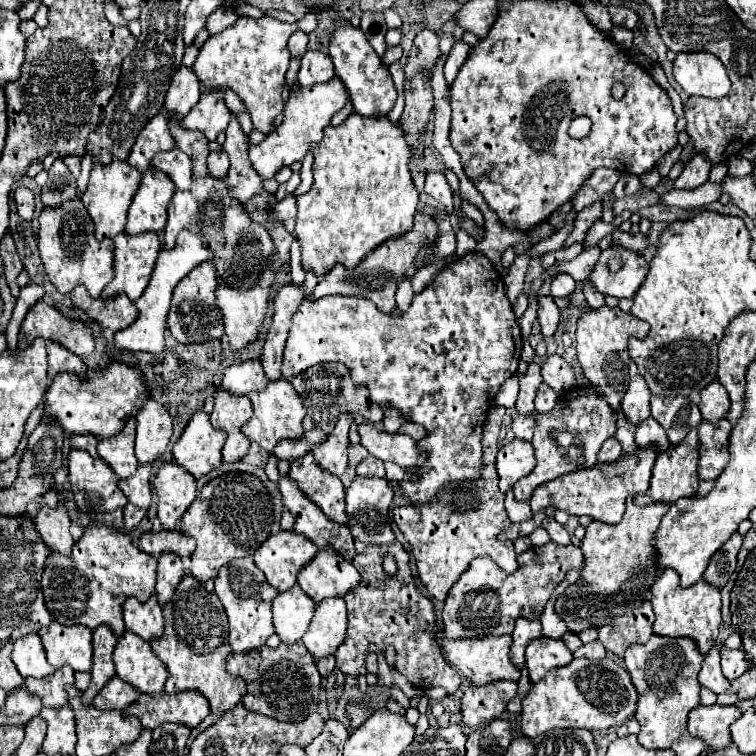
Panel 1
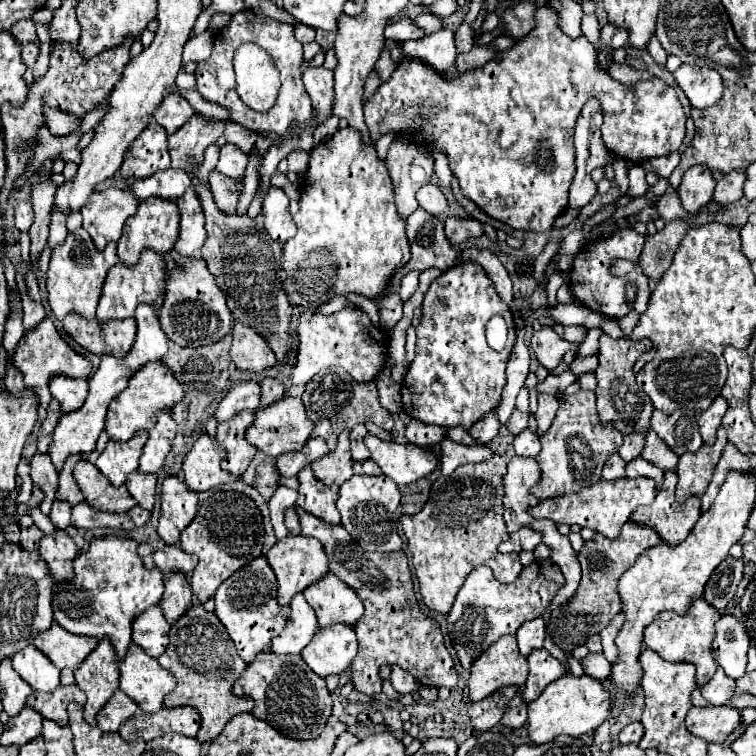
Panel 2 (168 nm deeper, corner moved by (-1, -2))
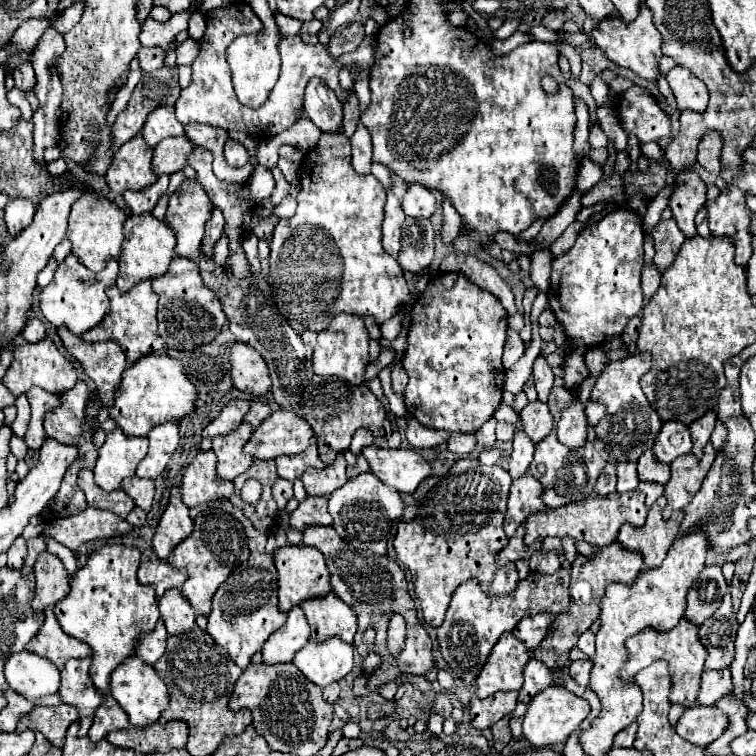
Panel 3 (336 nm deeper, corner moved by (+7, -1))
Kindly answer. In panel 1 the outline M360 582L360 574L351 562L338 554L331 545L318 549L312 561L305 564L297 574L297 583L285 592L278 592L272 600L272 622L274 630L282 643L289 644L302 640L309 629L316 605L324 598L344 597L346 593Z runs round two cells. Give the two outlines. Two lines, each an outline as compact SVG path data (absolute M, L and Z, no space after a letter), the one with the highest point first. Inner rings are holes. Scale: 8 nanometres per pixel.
M331 545L318 549L312 561L297 574L297 583L317 605L324 598L344 597L360 582L360 574L351 562L338 554Z
M295 583L285 592L278 592L272 600L272 622L282 643L302 640L309 629L316 605L310 596Z

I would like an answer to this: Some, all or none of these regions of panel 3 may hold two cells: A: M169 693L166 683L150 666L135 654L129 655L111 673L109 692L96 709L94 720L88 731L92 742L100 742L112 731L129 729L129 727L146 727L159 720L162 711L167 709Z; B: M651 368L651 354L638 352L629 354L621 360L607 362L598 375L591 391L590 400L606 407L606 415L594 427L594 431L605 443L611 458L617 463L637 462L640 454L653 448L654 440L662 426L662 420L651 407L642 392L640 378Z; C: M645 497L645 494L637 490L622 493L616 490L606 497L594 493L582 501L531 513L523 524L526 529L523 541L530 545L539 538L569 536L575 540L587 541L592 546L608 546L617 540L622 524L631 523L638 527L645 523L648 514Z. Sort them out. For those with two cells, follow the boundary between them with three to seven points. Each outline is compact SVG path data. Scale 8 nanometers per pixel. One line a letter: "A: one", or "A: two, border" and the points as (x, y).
A: two, border (108, 692), (125, 712), (131, 725)
B: one
C: one

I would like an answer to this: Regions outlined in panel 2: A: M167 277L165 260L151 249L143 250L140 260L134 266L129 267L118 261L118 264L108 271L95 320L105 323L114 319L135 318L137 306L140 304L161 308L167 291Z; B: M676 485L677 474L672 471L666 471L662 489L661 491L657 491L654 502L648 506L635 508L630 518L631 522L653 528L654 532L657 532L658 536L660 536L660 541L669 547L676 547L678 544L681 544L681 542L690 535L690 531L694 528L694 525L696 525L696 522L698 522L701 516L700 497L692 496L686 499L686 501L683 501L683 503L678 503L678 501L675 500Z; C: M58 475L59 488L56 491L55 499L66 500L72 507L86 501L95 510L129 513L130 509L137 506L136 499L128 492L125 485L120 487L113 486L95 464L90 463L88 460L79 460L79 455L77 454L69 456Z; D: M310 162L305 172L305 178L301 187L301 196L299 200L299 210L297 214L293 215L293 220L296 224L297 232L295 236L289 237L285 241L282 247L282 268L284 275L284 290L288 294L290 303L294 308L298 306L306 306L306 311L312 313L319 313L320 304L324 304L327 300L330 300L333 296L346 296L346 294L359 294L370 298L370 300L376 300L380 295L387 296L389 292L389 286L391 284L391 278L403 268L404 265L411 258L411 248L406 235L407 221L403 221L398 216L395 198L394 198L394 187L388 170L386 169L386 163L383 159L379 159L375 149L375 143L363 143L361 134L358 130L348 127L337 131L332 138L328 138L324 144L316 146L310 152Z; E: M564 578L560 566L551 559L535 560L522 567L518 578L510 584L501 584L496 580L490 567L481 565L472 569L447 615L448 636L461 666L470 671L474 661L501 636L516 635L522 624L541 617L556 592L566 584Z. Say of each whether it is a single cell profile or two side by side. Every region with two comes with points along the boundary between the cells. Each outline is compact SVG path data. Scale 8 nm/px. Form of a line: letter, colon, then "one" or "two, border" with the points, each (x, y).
A: one
B: one
C: two, border (78, 459), (72, 469), (72, 478), (83, 495), (84, 500)
D: one
E: one

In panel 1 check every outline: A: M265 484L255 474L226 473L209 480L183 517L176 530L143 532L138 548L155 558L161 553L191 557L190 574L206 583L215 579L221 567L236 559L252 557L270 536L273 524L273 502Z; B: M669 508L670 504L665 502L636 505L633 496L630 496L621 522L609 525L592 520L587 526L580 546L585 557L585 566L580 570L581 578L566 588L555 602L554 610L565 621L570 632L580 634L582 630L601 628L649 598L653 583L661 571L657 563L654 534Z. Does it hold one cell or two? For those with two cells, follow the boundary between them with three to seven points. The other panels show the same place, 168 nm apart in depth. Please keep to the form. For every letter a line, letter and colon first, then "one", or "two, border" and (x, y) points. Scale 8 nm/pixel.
A: two, border (178, 529), (190, 536), (195, 542), (194, 549), (190, 554), (191, 556)
B: one

